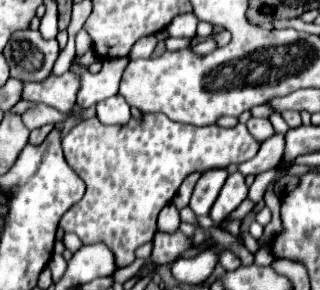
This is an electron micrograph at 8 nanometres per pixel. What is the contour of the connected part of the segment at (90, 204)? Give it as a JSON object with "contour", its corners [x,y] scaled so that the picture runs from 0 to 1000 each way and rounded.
{"contour":[[[450,393],[444,421],[406,414],[394,434],[325,434],[300,407],[250,414],[194,476],[194,510],[219,579],[269,628],[269,669],[200,738],[188,779],[250,814],[263,841],[338,841],[369,924],[400,917],[425,890],[425,855],[481,821],[500,724],[544,683],[588,600],[744,572],[781,552],[806,503],[763,428],[713,448],[619,441],[538,421],[513,393]]]}

